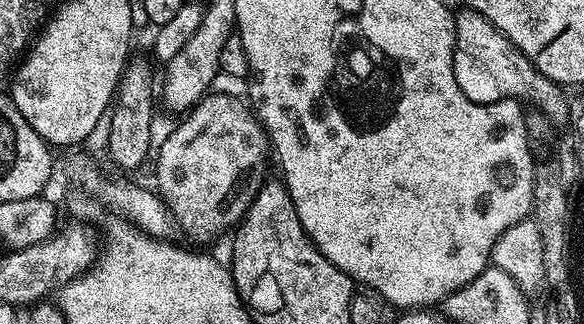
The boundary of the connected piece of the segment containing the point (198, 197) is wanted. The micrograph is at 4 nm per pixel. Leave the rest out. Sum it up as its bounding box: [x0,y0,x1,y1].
[158,92,270,237]

